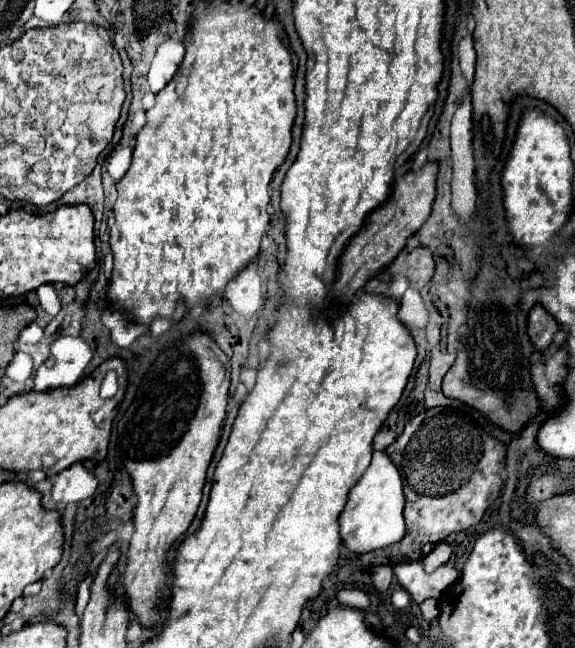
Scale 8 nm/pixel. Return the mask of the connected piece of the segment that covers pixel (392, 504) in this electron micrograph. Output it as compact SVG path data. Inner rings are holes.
M374 450L372 464L358 480L358 484L350 490L348 502L340 514L340 536L344 546L362 556L366 552L390 546L404 538L406 522L404 522L404 492L402 492L402 478L392 460L386 452Z

